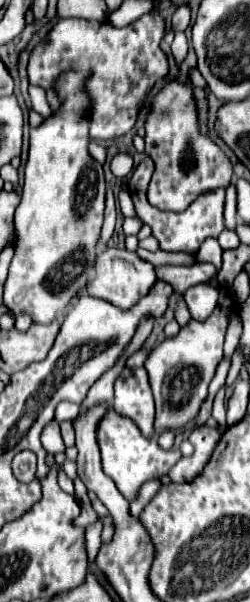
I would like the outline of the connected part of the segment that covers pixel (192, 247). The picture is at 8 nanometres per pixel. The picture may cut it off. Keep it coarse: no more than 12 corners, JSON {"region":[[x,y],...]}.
{"region":[[144,159],[128,189],[138,217],[162,251],[196,253],[224,229],[224,189],[186,211],[148,203],[154,161]]}

